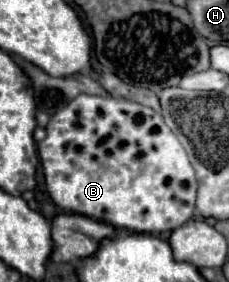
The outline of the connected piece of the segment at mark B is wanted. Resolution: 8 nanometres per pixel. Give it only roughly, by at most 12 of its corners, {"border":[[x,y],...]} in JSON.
{"border":[[79,94],[37,144],[51,200],[113,228],[191,220],[163,116]]}

